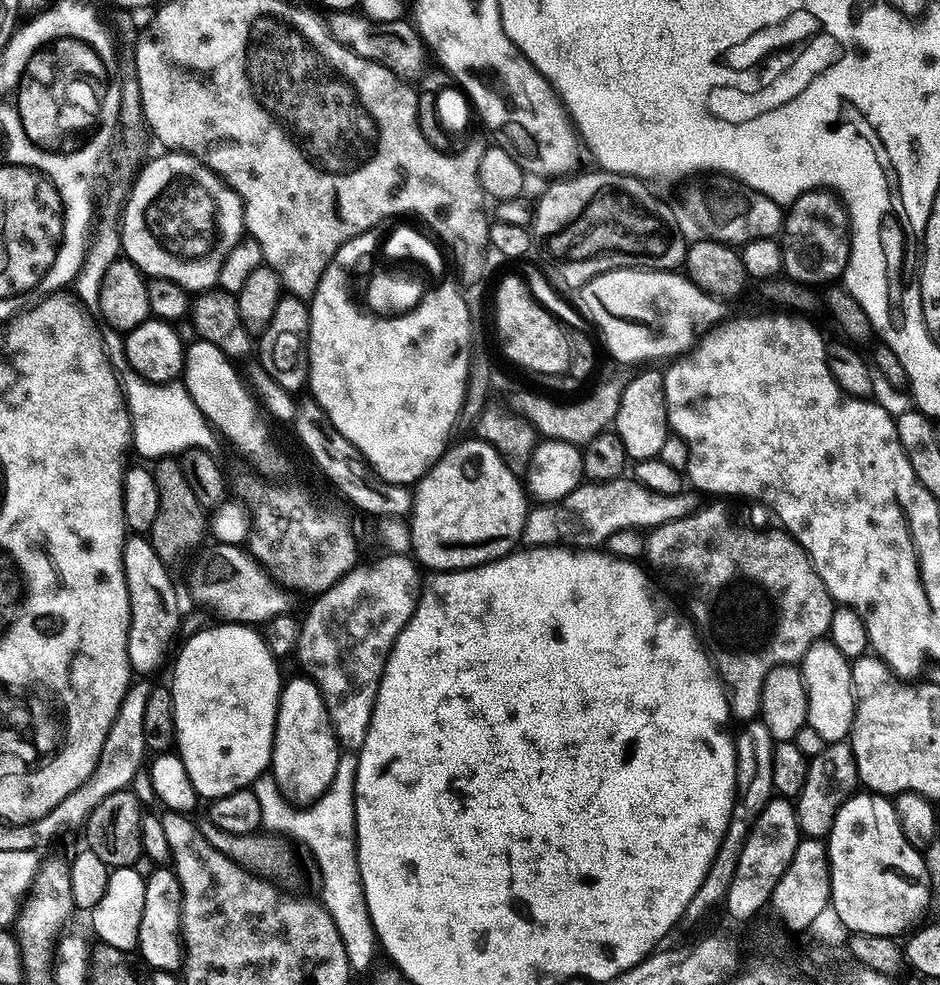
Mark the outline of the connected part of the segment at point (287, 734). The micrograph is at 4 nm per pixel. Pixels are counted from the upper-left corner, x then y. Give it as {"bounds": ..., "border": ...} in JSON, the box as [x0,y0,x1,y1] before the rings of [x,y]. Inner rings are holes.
{"bounds":[270,678,342,806],"border":[[[307,678],[292,680],[280,689],[280,705],[276,711],[276,733],[272,743],[272,762],[270,776],[276,779],[275,787],[284,799],[293,806],[307,806],[316,803],[328,791],[330,782],[338,770],[338,762],[342,755],[340,743],[336,741],[336,733],[332,731],[332,723],[320,696],[315,682]]]}

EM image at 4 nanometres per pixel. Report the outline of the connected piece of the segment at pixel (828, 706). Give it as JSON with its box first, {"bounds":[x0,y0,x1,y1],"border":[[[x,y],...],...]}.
{"bounds":[798,640,856,744],"border":[[[816,640],[798,661],[798,667],[806,686],[808,703],[807,727],[818,730],[829,744],[838,744],[849,739],[856,713],[856,695],[852,693],[852,666],[849,657],[838,650],[831,640]]]}

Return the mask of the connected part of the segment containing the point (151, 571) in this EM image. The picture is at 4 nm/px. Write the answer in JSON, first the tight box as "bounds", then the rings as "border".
{"bounds":[124,534,180,676],"border":[[[132,534],[124,541],[124,577],[130,598],[130,630],[128,631],[128,657],[133,673],[148,676],[164,664],[173,651],[172,639],[180,628],[180,604],[176,601],[176,588],[172,585],[169,565],[154,550],[151,539],[144,534]]]}

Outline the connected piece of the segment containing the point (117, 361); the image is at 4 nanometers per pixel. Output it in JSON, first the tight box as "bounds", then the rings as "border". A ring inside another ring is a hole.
{"bounds":[104,335,218,462],"border":[[[105,335],[104,346],[108,349],[108,361],[120,378],[128,414],[132,417],[131,447],[134,452],[145,456],[149,462],[155,462],[161,458],[175,457],[187,448],[213,447],[212,443],[218,440],[217,433],[200,413],[198,406],[194,406],[183,383],[151,384],[141,378],[130,366],[124,353],[123,339],[119,335]]]}

